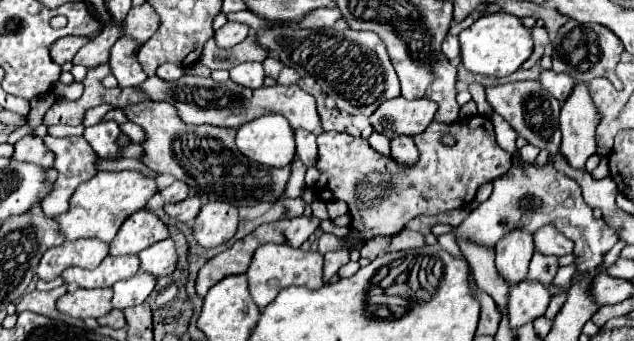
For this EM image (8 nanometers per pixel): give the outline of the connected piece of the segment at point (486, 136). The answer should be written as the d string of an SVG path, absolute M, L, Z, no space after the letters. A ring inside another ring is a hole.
M472 116L468 120L460 120L454 124L438 124L432 122L428 126L428 130L424 130L424 134L414 136L416 148L420 152L418 162L412 166L404 166L400 162L396 162L392 156L382 156L378 154L366 138L354 138L350 134L344 132L322 132L317 136L318 159L316 168L320 170L320 178L314 184L314 194L318 200L330 202L330 200L342 200L348 204L348 212L352 216L352 224L350 224L350 234L346 238L338 238L334 234L322 234L318 240L318 252L326 254L332 250L348 250L352 252L352 248L346 246L346 240L358 240L358 242L366 242L378 234L386 234L386 236L394 236L398 234L404 224L416 216L436 216L440 212L446 210L454 210L454 208L462 208L466 206L466 198L468 204L474 200L476 190L486 184L492 182L494 178L502 176L508 172L510 168L510 154L498 146L496 142L496 132L492 126L492 120L486 116ZM444 136L452 136L454 144L448 146L444 144Z

